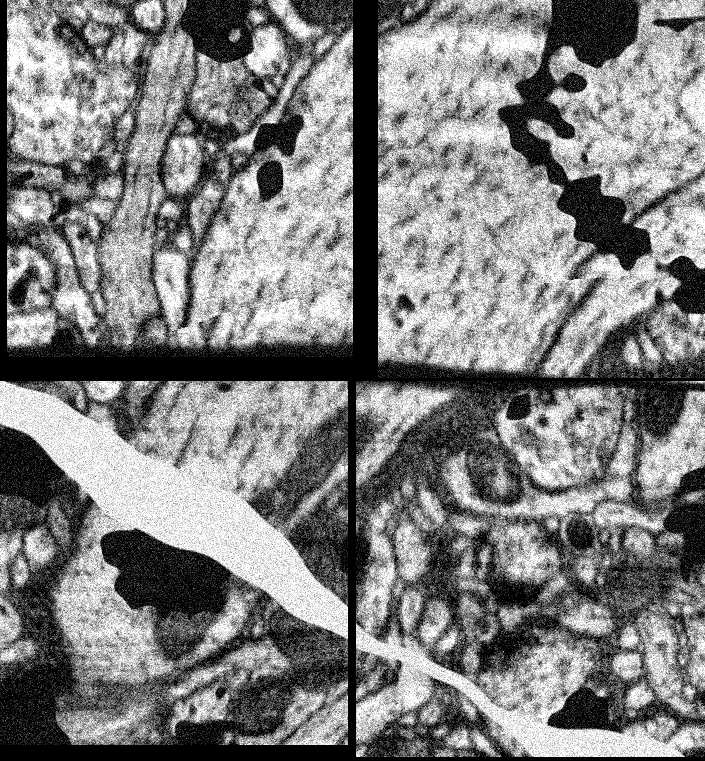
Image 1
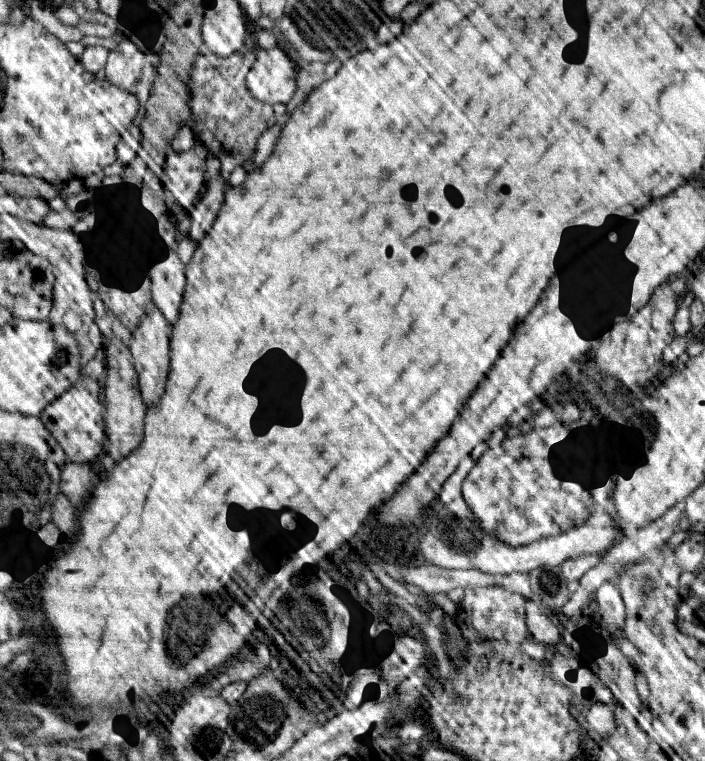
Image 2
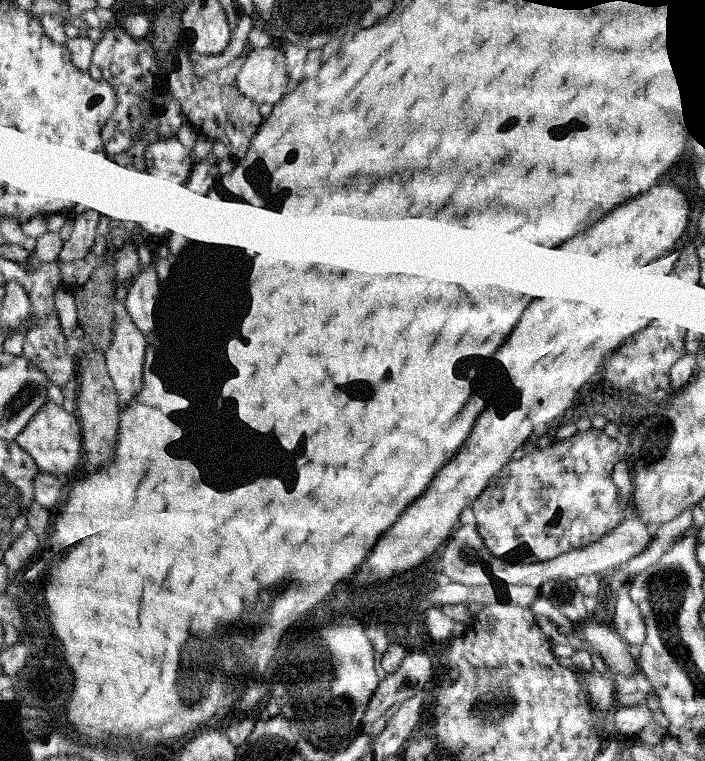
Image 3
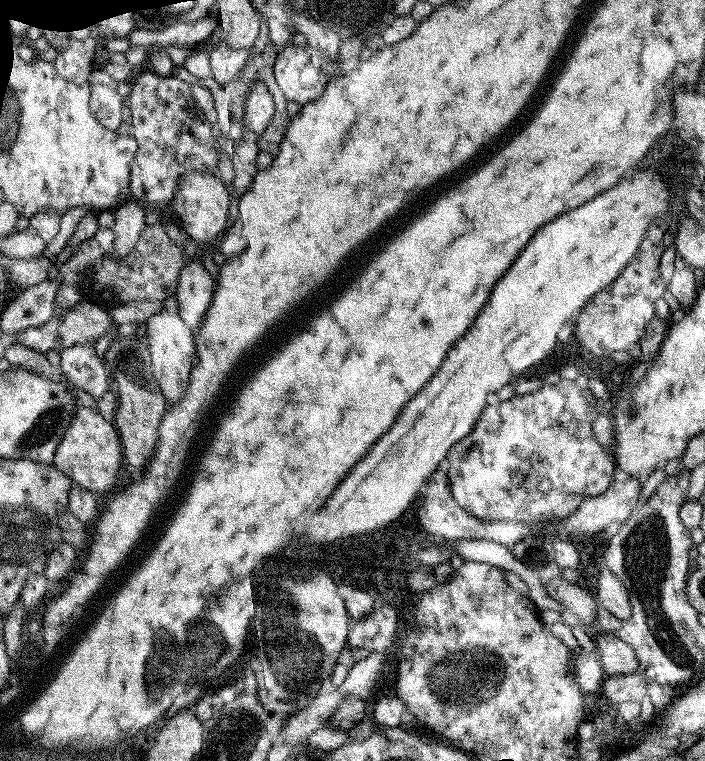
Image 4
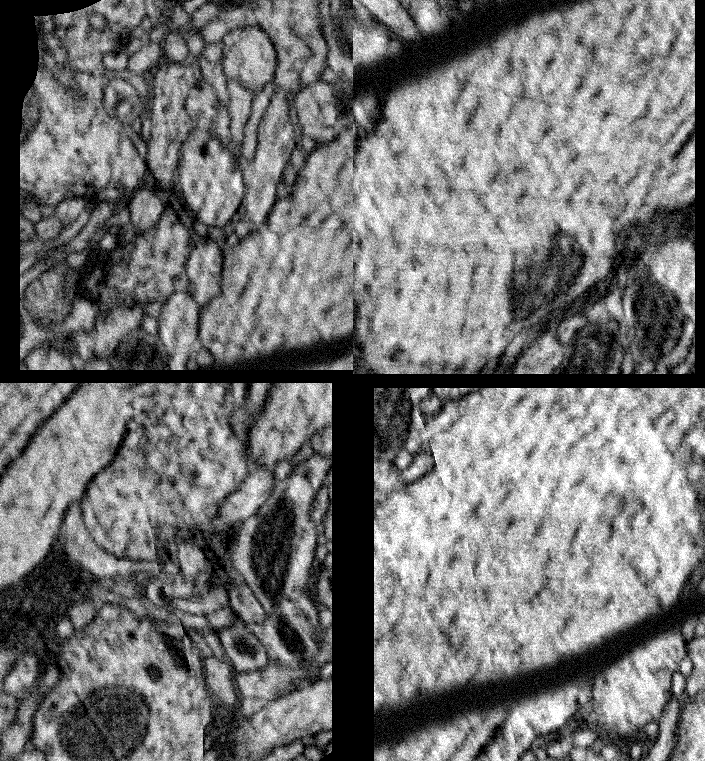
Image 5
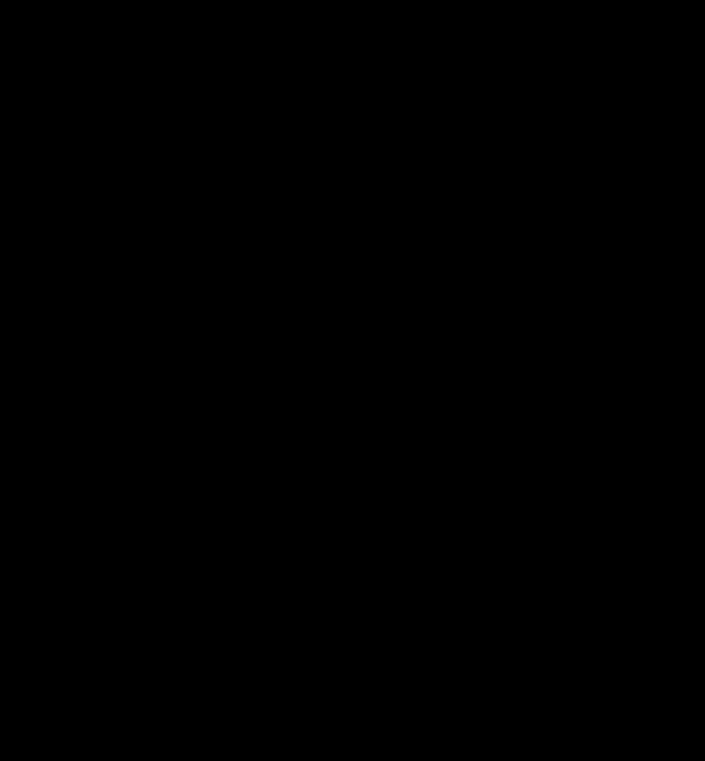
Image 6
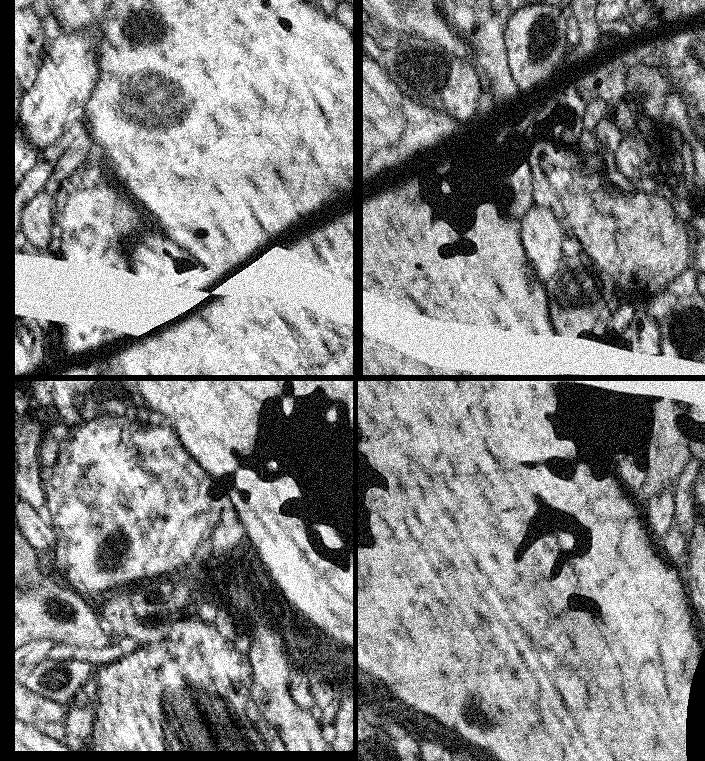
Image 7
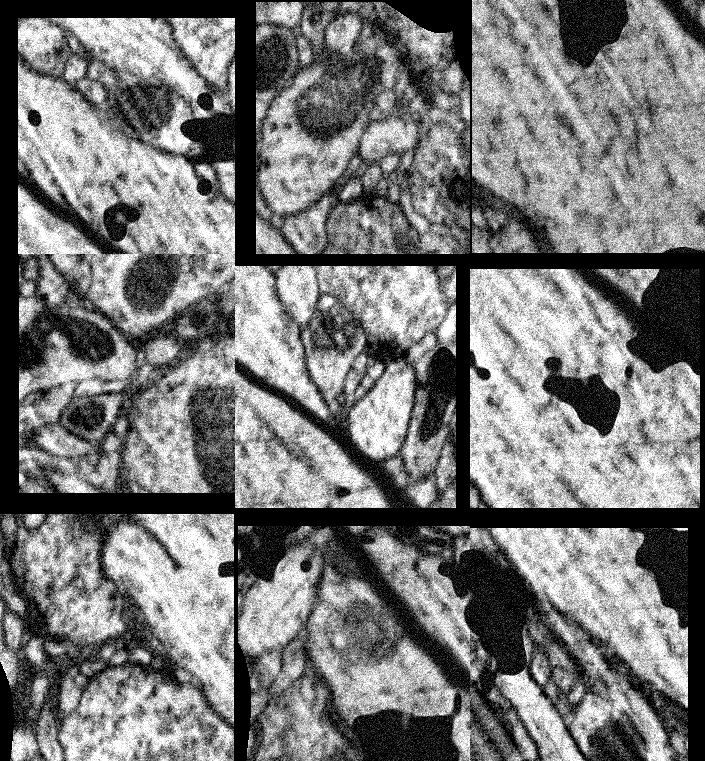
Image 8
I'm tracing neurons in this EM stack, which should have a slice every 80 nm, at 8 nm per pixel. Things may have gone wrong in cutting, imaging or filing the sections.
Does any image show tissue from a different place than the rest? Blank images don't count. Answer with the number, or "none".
none

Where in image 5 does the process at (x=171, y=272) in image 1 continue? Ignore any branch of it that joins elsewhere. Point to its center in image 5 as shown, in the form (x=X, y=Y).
(x=204, y=272)

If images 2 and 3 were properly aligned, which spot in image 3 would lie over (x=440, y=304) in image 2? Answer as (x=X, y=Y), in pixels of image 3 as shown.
(x=415, y=338)

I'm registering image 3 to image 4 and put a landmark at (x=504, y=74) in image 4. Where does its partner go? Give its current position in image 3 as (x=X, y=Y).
(x=480, y=49)

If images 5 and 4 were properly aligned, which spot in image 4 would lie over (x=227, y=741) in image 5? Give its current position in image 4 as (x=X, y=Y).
(x=605, y=743)

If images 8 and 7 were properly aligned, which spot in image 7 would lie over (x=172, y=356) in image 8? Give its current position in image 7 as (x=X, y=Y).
(x=135, y=634)

